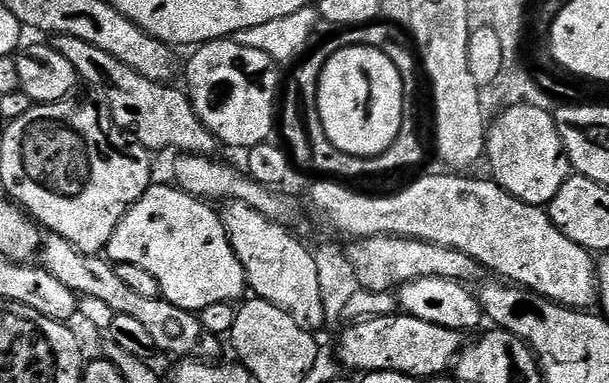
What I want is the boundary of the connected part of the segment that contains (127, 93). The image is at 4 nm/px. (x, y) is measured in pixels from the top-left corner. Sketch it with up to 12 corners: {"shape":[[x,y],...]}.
{"shape":[[78,36],[50,45],[145,150],[217,153],[192,99]]}

